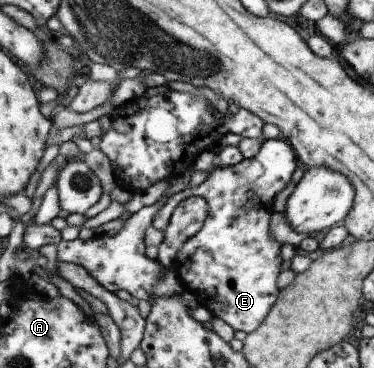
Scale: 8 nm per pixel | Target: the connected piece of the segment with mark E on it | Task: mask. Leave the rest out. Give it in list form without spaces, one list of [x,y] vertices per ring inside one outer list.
[[[266,140],[259,156],[245,159],[237,166],[217,166],[205,182],[167,198],[157,214],[164,231],[171,226],[173,214],[183,200],[199,195],[209,201],[209,218],[203,230],[179,252],[177,267],[181,268],[187,290],[196,295],[199,304],[210,308],[216,317],[223,318],[236,330],[247,333],[259,330],[280,299],[284,244],[273,236],[271,222],[276,212],[273,206],[297,172],[299,160],[292,144]]]

